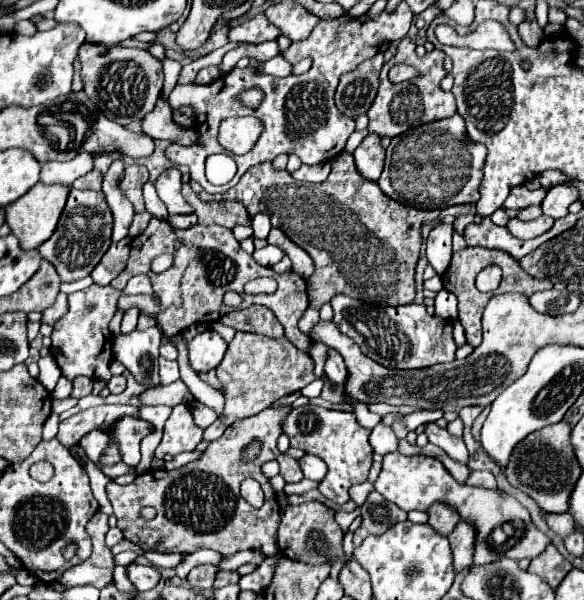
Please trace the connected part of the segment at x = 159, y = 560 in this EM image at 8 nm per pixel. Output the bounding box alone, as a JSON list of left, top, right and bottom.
[144,550,180,568]

